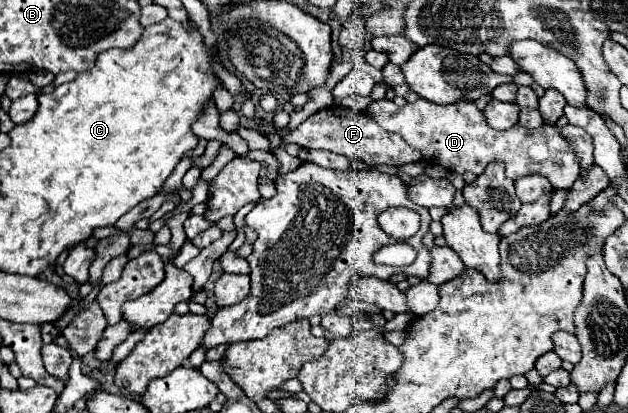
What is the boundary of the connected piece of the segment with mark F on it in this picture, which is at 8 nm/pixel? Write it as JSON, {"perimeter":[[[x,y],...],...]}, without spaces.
{"perimeter":[[[331,105],[323,111],[313,113],[307,121],[303,121],[297,129],[291,133],[285,133],[279,129],[279,135],[287,143],[297,143],[303,149],[327,149],[333,153],[341,153],[349,157],[351,161],[361,161],[367,165],[407,165],[407,163],[417,163],[421,161],[421,153],[413,149],[409,143],[405,143],[397,133],[385,131],[369,113],[357,111],[353,107],[341,107],[341,105]]]}

